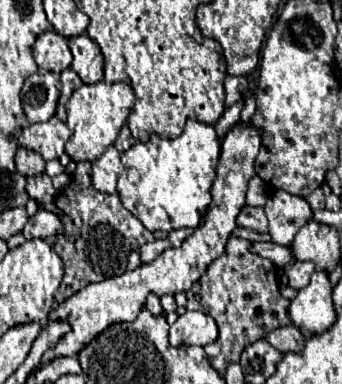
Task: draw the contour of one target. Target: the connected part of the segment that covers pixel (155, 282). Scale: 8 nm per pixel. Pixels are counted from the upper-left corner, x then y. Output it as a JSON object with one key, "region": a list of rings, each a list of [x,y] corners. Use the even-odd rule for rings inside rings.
{"region":[[[252,123],[236,125],[222,141],[222,151],[216,167],[216,181],[212,185],[212,203],[208,205],[200,225],[182,243],[180,251],[172,249],[164,251],[160,257],[156,257],[156,261],[140,265],[136,271],[126,271],[124,275],[110,277],[100,283],[90,283],[84,289],[76,291],[58,307],[54,307],[48,313],[48,321],[68,321],[72,329],[64,337],[60,337],[60,341],[52,349],[48,349],[48,353],[44,353],[40,367],[56,357],[78,355],[80,349],[84,349],[88,341],[94,341],[104,329],[108,329],[108,325],[134,321],[140,309],[144,309],[146,297],[150,293],[162,297],[188,291],[192,283],[196,283],[200,275],[208,269],[208,265],[224,251],[230,233],[236,229],[236,217],[244,207],[248,181],[254,177],[254,159],[258,155],[258,149],[260,149],[260,129],[256,129]]]}

